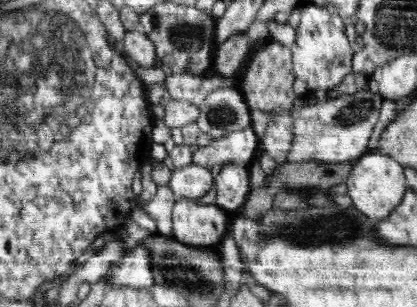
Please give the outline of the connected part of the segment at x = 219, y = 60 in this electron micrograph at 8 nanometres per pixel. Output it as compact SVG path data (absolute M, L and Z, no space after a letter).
M236 33L222 41L214 51L213 73L223 77L235 77L251 53L247 33Z

